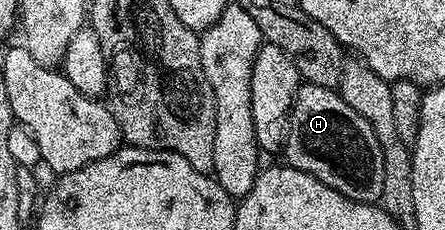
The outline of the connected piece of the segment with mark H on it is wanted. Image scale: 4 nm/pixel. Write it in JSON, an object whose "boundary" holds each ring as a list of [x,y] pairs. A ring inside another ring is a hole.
{"boundary":[[[299,83],[298,93],[294,95],[294,111],[290,113],[290,131],[286,133],[285,156],[285,163],[289,167],[318,177],[324,186],[334,188],[347,200],[372,205],[381,201],[384,190],[384,154],[376,138],[376,130],[372,130],[370,123],[356,114],[356,110],[352,110],[352,106],[348,106],[348,102],[344,102],[342,95],[333,88]]]}

